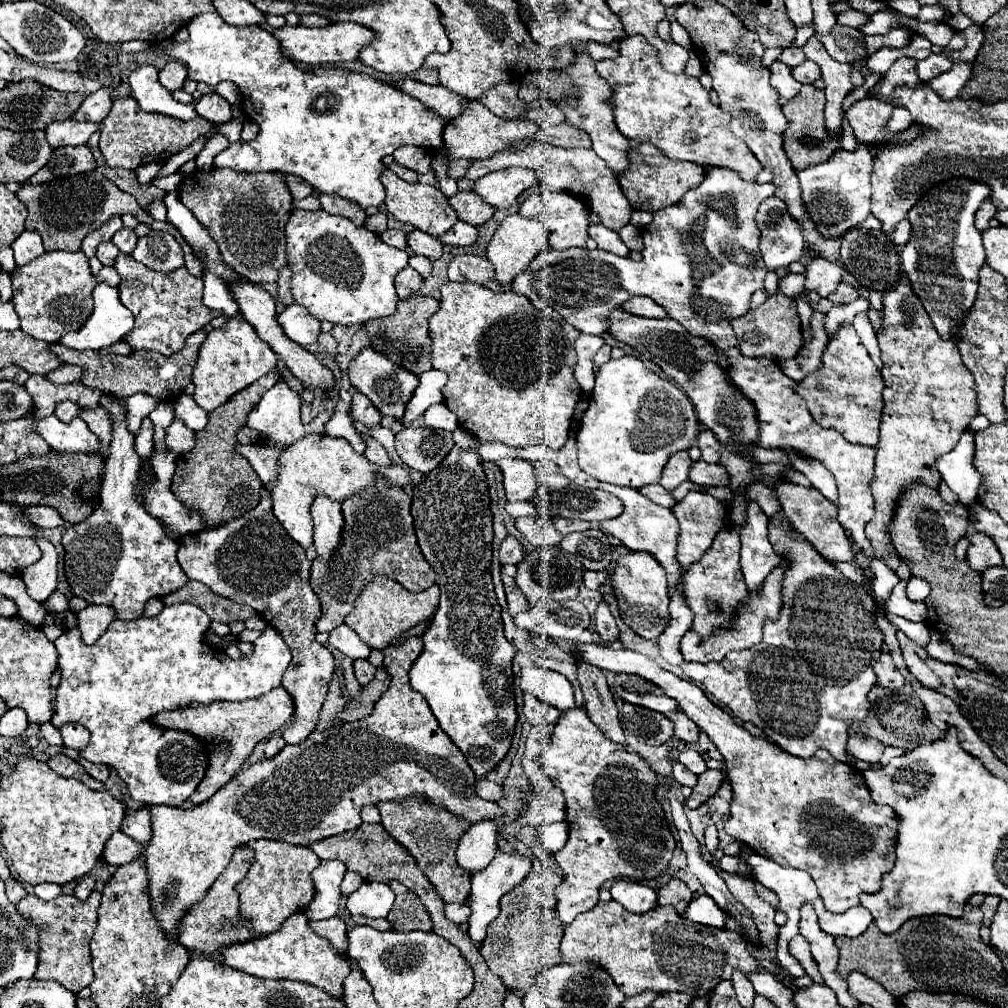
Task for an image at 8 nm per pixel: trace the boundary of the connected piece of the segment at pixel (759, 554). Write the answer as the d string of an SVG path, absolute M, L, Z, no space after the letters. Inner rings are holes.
M748 502L744 526L734 526L742 540L740 566L750 590L756 590L772 568L782 564L782 556L774 552L768 540L768 524L770 520L762 508L756 502Z

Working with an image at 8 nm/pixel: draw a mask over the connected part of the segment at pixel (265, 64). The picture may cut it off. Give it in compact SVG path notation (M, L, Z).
M200 14L198 18L192 18L188 22L188 32L190 32L190 38L186 42L172 42L172 40L164 40L160 42L160 48L170 54L172 58L176 60L182 60L182 64L188 68L188 78L196 80L196 82L206 82L210 86L216 86L218 82L222 80L230 80L234 82L240 92L242 92L242 108L246 112L246 118L254 120L258 126L260 126L260 132L254 140L250 142L236 142L236 144L230 144L224 152L220 152L214 160L214 166L216 168L232 168L236 172L282 172L282 174L294 174L294 176L300 176L302 180L306 180L308 184L312 184L318 192L324 192L324 194L338 194L342 198L348 198L348 200L354 200L358 202L362 208L368 208L368 206L380 206L386 198L386 190L382 182L380 182L380 172L384 170L384 164L382 164L382 158L392 154L396 148L400 146L406 146L406 144L412 144L412 146L422 146L426 150L432 150L432 152L440 152L440 148L444 146L444 140L442 140L442 132L444 132L444 126L446 126L446 120L440 120L440 116L436 112L430 112L420 100L416 100L414 96L408 96L406 92L402 92L396 84L390 84L390 82L384 82L384 80L378 80L370 74L360 74L360 72L348 72L348 70L326 70L326 68L316 68L312 72L308 70L302 70L298 68L292 60L284 58L282 54L282 48L280 48L280 42L276 40L274 34L262 30L260 26L230 26L226 24L218 14Z

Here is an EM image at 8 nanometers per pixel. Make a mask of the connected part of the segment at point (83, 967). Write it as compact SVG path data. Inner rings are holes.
M92 892L86 900L78 900L76 896L58 896L52 902L44 902L34 894L28 894L18 908L18 912L22 912L22 916L26 920L30 920L30 924L34 924L34 928L38 930L38 972L34 974L40 980L56 980L58 984L62 984L64 988L68 988L70 992L78 994L84 986L88 986L94 980L94 972L92 972L92 964L90 964L90 938L94 934L96 928L96 910L100 904L100 892Z

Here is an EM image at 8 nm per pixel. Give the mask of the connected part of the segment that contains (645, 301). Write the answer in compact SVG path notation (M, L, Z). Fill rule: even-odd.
M634 296L632 300L624 302L622 308L634 316L644 316L644 318L666 318L668 316L660 304L652 302L646 296Z

